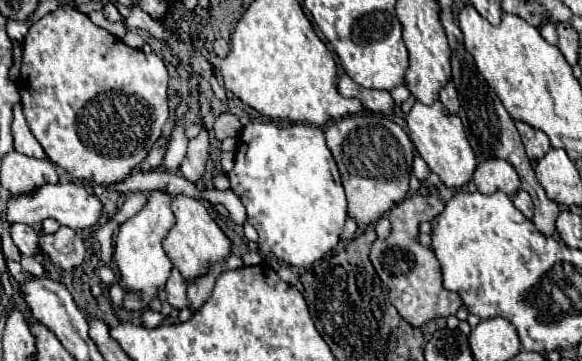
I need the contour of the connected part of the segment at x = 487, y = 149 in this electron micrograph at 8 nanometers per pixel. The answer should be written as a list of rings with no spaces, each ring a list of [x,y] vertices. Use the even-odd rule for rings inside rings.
[[[458,46],[458,50],[452,52],[452,78],[456,82],[456,90],[460,94],[460,104],[462,104],[462,110],[458,112],[458,116],[460,116],[462,124],[464,124],[466,138],[468,138],[476,158],[478,160],[502,158],[502,160],[506,160],[506,162],[510,162],[514,166],[514,170],[520,176],[520,188],[526,190],[532,196],[532,202],[534,202],[532,222],[536,224],[536,228],[542,234],[552,236],[554,234],[554,222],[556,222],[556,218],[560,214],[560,208],[558,208],[556,202],[552,202],[546,196],[546,192],[538,184],[538,180],[534,176],[534,170],[532,170],[532,164],[530,164],[530,160],[528,160],[528,156],[524,152],[524,146],[520,142],[520,134],[518,134],[518,130],[514,126],[512,116],[506,112],[500,98],[496,98],[494,90],[484,82],[484,78],[480,78],[480,72],[476,70],[476,66],[472,62],[472,56],[464,50],[464,46]]]

